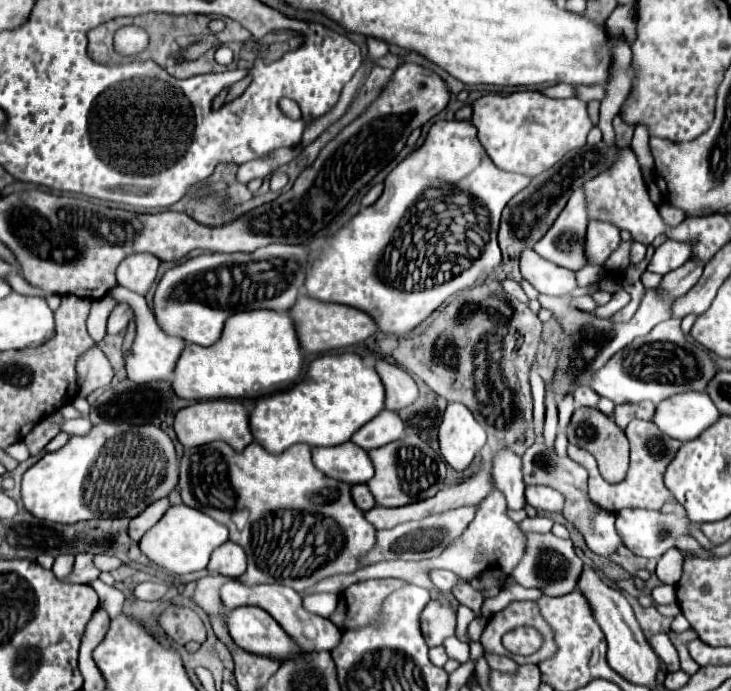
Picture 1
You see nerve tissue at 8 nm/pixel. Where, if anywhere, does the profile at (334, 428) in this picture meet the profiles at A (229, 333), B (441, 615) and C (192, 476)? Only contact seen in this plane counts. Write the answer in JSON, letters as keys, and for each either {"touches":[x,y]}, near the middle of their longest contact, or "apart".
{"A":{"touches":[280,390]},"B":"apart","C":{"touches":[284,450]}}

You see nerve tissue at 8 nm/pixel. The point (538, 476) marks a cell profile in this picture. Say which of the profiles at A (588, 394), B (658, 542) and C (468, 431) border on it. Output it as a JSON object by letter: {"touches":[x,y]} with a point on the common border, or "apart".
{"A":"apart","B":{"touches":[616,530]},"C":"apart"}

